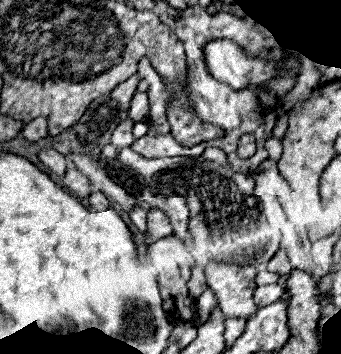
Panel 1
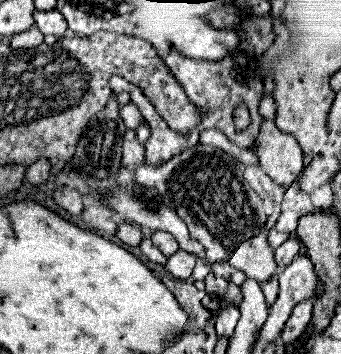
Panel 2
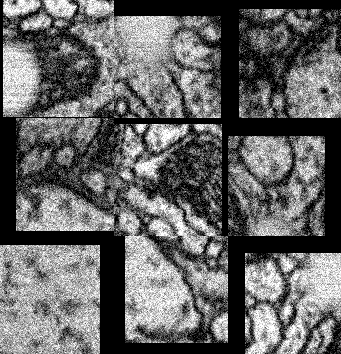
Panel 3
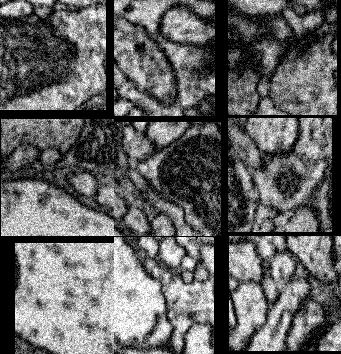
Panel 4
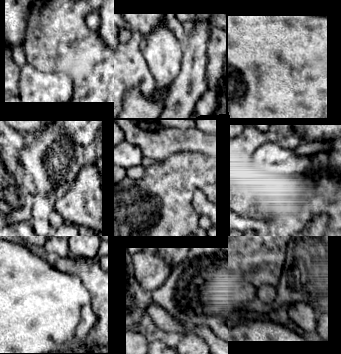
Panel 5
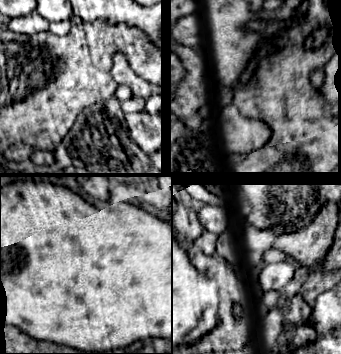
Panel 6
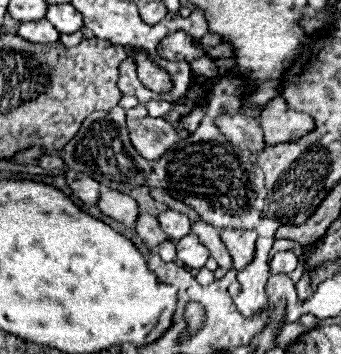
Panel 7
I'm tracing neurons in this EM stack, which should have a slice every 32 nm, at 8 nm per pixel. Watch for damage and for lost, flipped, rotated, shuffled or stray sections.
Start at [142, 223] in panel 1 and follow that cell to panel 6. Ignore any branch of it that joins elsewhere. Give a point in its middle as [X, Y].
[208, 243]

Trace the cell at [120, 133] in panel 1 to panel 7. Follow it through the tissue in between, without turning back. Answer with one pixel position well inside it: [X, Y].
[150, 136]

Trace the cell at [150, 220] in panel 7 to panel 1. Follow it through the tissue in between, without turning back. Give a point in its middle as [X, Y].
[99, 202]

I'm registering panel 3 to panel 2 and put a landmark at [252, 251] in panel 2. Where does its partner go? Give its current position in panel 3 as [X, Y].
[265, 276]

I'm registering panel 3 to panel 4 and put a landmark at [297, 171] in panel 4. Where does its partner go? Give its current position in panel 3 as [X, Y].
[293, 190]

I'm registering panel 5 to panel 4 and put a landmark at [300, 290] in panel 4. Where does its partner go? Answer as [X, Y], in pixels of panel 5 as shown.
[206, 24]

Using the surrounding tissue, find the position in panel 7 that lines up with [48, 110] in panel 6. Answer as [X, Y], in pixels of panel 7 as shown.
[57, 115]

